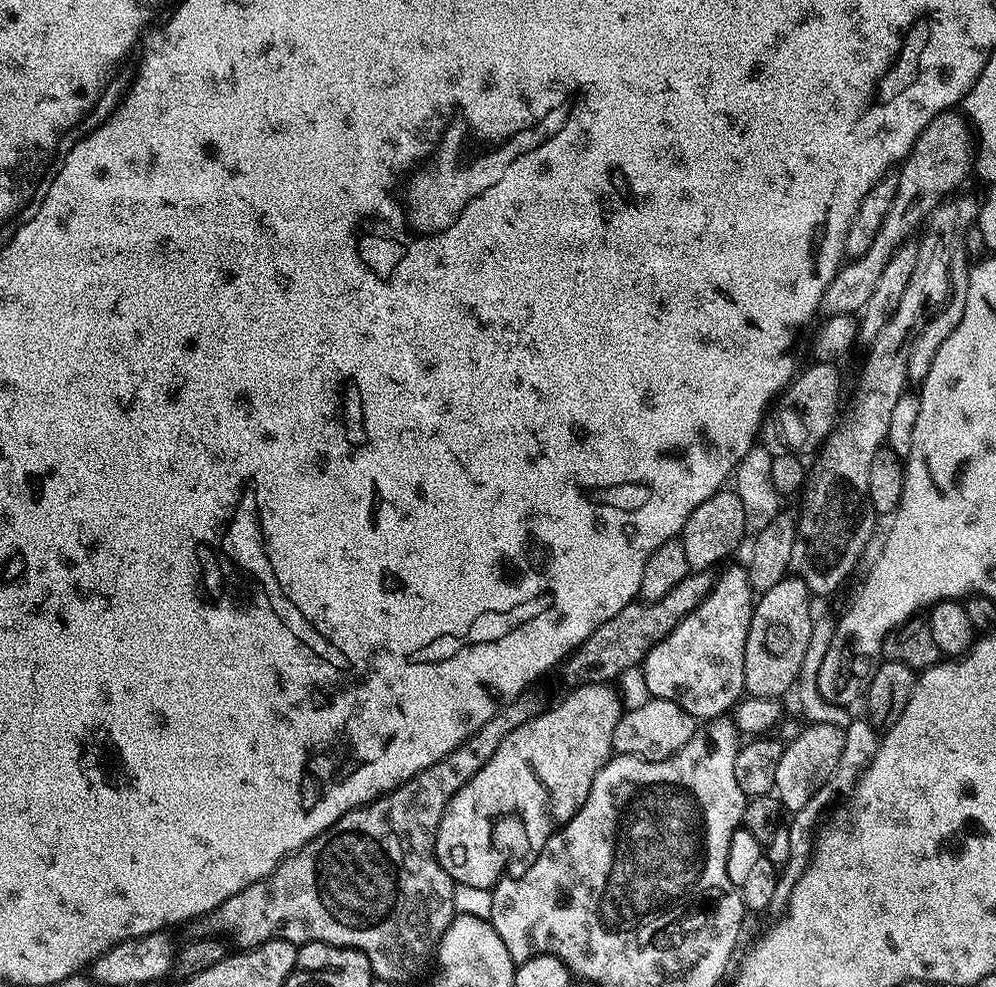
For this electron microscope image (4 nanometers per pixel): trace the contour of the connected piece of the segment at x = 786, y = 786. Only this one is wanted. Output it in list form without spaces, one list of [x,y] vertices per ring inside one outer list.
[[[809,723],[792,741],[784,744],[782,758],[778,758],[778,774],[774,774],[774,795],[789,813],[801,810],[828,779],[836,772],[838,758],[842,758],[844,729],[833,724]]]

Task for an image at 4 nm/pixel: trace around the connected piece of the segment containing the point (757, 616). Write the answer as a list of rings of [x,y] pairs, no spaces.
[[[795,578],[779,580],[770,586],[770,590],[759,593],[750,618],[750,630],[746,634],[744,690],[747,695],[784,698],[791,688],[793,691],[806,658],[806,646],[810,646],[814,623],[808,599],[810,593],[807,584]]]

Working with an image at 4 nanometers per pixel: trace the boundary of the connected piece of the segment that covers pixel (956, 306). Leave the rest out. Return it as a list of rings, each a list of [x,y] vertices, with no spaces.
[[[964,196],[961,200],[957,199],[955,205],[957,231],[952,239],[951,250],[948,255],[950,270],[946,273],[950,291],[943,301],[945,304],[942,305],[932,317],[930,317],[931,315],[927,317],[927,320],[929,319],[928,325],[926,325],[926,320],[923,327],[915,333],[914,339],[907,349],[908,379],[912,382],[924,381],[926,374],[930,370],[930,366],[934,362],[934,354],[938,354],[938,346],[942,346],[942,342],[946,342],[946,338],[950,338],[950,334],[954,334],[954,326],[958,326],[958,322],[962,322],[962,310],[966,310],[966,290],[970,282],[970,261],[966,254],[966,246],[964,245],[964,233],[967,232],[969,228],[973,227],[976,215],[980,209],[980,200],[977,199],[977,197]]]

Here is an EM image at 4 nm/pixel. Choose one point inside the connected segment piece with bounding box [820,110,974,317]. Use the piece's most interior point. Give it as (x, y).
(942, 155)

